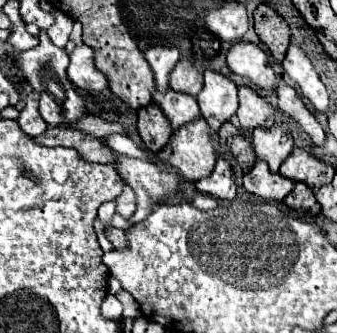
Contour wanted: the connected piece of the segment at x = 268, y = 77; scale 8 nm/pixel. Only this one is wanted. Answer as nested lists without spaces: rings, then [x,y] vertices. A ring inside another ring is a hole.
[[[246,41],[234,43],[228,51],[228,67],[236,75],[250,79],[252,85],[264,91],[276,89],[276,75],[272,71],[268,55],[260,45],[246,43]]]

